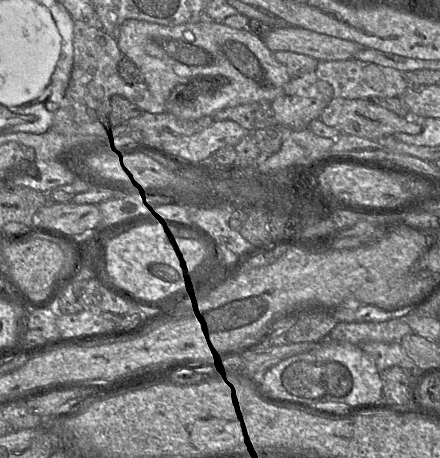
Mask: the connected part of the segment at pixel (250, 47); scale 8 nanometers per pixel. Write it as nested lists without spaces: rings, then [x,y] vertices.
[[[144,20],[125,21],[117,38],[123,55],[138,67],[143,82],[154,96],[165,99],[166,111],[183,120],[195,120],[241,104],[266,100],[271,102],[284,94],[284,87],[291,79],[285,66],[278,62],[263,39],[247,29],[235,29],[223,23],[186,23],[160,25]]]

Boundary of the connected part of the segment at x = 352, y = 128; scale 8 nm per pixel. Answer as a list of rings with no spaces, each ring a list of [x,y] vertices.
[[[335,98],[327,103],[319,119],[327,126],[337,129],[340,133],[372,140],[396,133],[414,135],[420,133],[422,129],[421,125],[413,120],[413,117],[401,117],[367,99]]]

